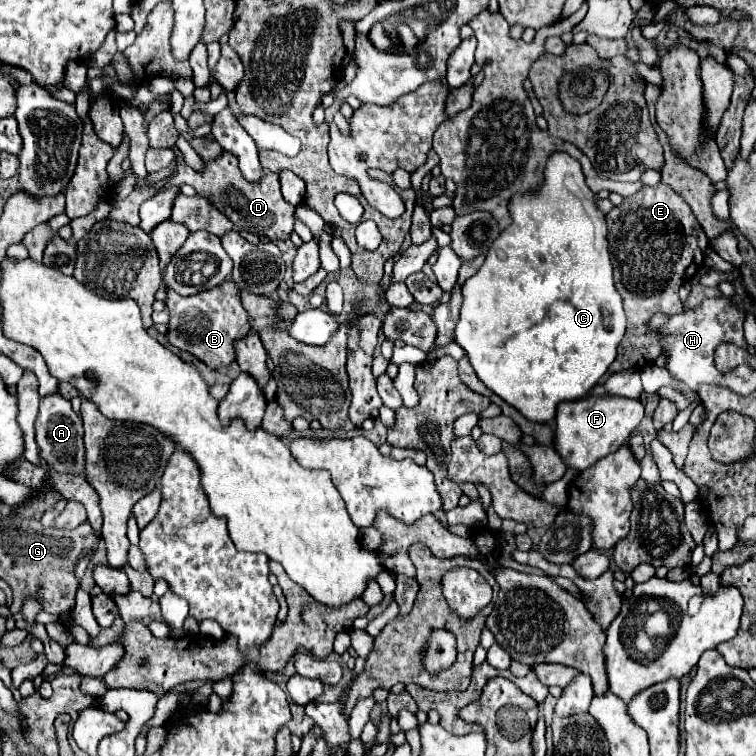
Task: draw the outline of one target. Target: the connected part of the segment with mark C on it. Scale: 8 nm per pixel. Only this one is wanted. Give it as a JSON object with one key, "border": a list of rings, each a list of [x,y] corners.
{"border":[[[555,151],[553,155],[549,155],[545,163],[541,187],[533,191],[525,191],[521,195],[513,195],[513,199],[509,199],[509,215],[511,215],[511,225],[493,241],[481,269],[473,277],[469,277],[463,285],[463,307],[461,307],[459,323],[455,327],[455,341],[465,349],[477,377],[481,379],[485,387],[497,393],[505,403],[519,409],[529,421],[547,423],[555,417],[555,409],[561,401],[575,401],[579,397],[589,395],[589,391],[597,385],[601,375],[613,363],[617,355],[617,345],[625,335],[625,313],[623,313],[621,295],[613,281],[613,265],[611,265],[611,253],[609,253],[609,241],[607,241],[605,213],[595,205],[595,195],[587,187],[585,175],[581,171],[581,163],[577,159],[561,151]]]}

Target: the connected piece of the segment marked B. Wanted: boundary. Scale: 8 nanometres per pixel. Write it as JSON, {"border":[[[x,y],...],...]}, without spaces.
{"border":[[[225,281],[219,287],[213,287],[193,297],[181,297],[167,287],[165,305],[169,309],[167,341],[173,347],[195,355],[211,369],[229,367],[235,361],[235,341],[251,331],[249,313],[243,309],[241,291],[233,281]]]}

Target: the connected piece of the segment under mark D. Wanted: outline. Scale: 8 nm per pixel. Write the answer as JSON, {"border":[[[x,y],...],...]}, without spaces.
{"border":[[[225,149],[213,161],[205,161],[205,167],[201,171],[193,171],[193,167],[185,163],[183,155],[177,155],[173,173],[167,177],[167,183],[155,191],[155,195],[167,191],[169,187],[179,187],[183,183],[191,185],[203,197],[213,197],[215,207],[225,213],[237,229],[245,229],[255,235],[265,235],[271,241],[285,241],[293,233],[295,207],[281,197],[279,175],[267,173],[257,183],[247,183],[247,179],[241,175],[241,169],[237,167],[237,157],[229,155],[229,151]]]}

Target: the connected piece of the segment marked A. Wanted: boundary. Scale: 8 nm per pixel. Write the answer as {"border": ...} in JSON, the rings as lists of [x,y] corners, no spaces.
{"border":[[[49,395],[41,399],[39,415],[35,421],[35,439],[41,449],[43,459],[47,461],[49,469],[57,473],[81,473],[85,465],[85,447],[83,447],[83,423],[77,413],[71,409],[71,401],[63,399],[61,395]]]}

